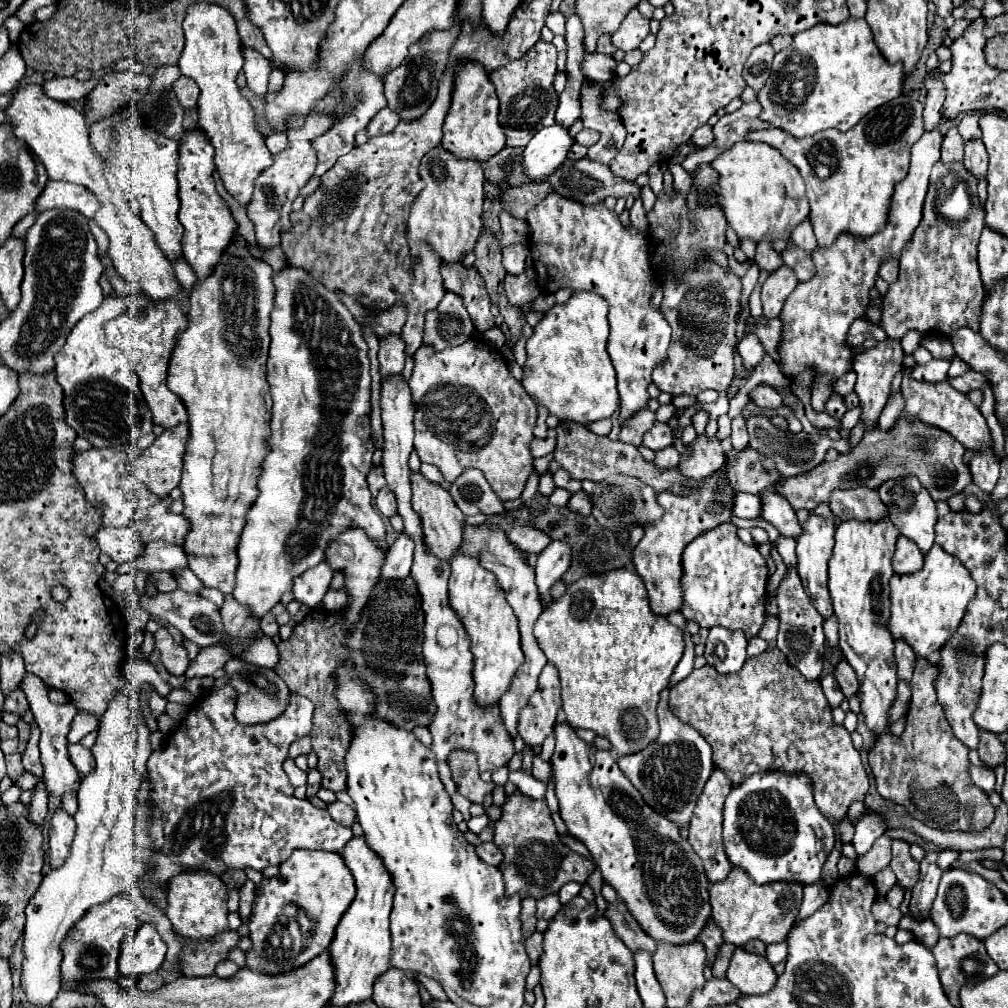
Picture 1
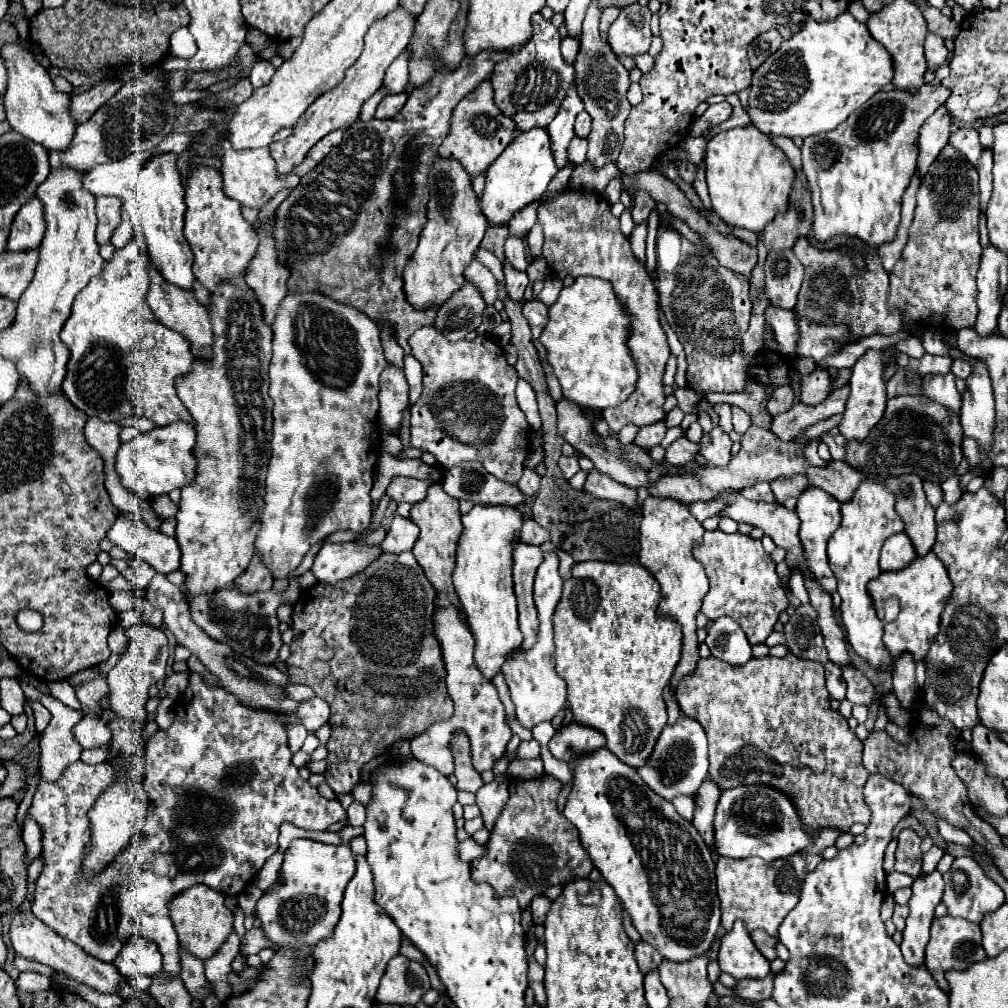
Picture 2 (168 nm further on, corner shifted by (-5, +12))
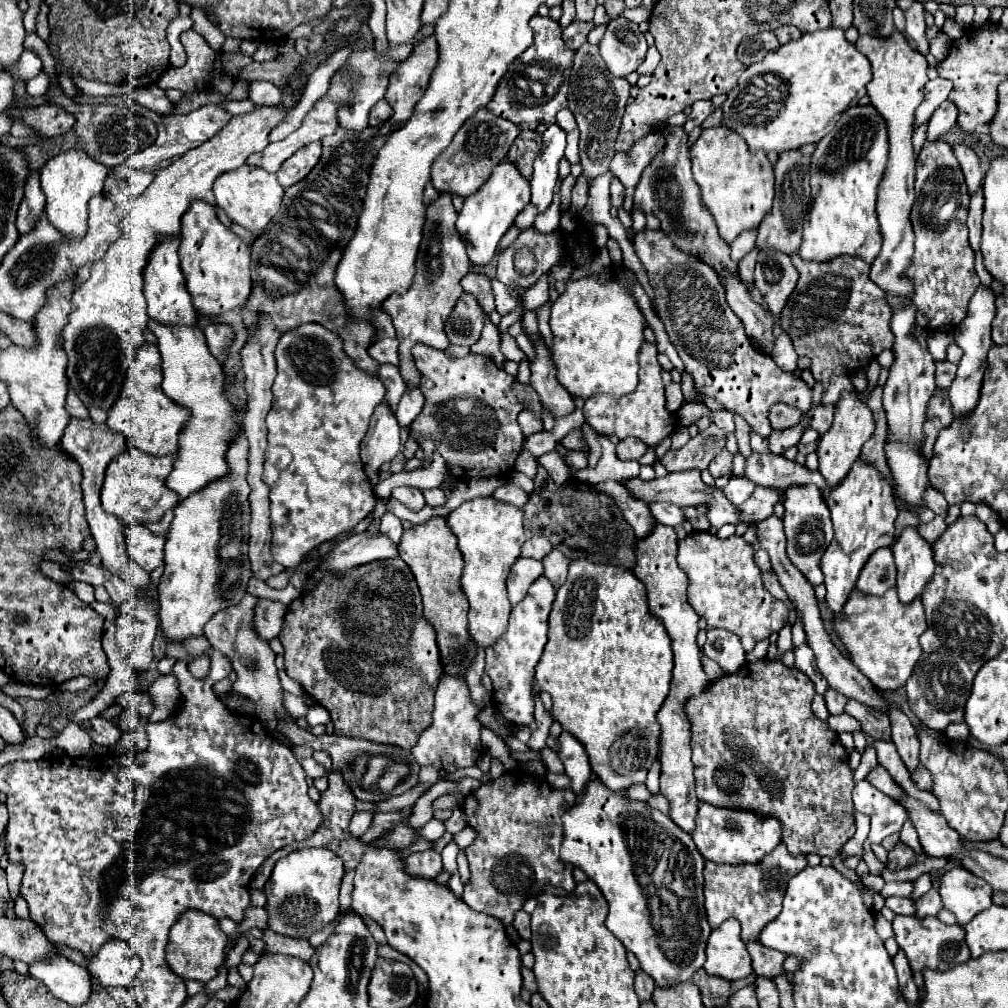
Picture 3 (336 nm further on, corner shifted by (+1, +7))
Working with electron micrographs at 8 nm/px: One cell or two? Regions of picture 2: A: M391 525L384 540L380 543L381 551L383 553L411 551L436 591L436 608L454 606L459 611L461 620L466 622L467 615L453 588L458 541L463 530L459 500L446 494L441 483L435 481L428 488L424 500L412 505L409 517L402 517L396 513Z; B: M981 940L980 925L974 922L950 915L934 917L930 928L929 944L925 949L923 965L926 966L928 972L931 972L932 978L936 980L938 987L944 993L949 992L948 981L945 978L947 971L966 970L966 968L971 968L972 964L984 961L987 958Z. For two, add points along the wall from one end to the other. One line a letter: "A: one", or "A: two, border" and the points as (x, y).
A: two, border (408, 517), (418, 528), (417, 537), (411, 547), (411, 551)
B: one

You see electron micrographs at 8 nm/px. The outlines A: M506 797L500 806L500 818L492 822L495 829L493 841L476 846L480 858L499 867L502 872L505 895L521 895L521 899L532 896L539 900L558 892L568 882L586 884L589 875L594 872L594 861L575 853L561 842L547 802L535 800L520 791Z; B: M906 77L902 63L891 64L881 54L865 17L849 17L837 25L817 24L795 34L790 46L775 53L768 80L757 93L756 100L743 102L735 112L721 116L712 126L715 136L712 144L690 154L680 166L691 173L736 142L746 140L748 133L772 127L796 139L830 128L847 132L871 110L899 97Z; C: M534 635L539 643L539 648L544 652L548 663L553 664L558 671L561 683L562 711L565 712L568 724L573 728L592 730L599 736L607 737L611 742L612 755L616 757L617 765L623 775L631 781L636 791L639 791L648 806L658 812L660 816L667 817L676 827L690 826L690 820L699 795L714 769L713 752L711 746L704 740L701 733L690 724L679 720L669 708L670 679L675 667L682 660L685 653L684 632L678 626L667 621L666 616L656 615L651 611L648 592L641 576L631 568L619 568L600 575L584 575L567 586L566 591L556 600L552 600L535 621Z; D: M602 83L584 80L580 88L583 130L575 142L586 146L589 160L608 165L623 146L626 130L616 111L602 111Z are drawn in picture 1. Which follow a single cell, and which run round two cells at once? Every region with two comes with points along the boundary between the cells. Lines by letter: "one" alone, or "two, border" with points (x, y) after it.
A: two, border (493, 841), (503, 854), (498, 866)
B: two, border (756, 100), (762, 109), (758, 117), (772, 126)
C: two, border (668, 688), (659, 693), (655, 710), (659, 726), (656, 737), (642, 750), (616, 758)
D: two, border (584, 128), (592, 128), (599, 133), (598, 140), (588, 148)

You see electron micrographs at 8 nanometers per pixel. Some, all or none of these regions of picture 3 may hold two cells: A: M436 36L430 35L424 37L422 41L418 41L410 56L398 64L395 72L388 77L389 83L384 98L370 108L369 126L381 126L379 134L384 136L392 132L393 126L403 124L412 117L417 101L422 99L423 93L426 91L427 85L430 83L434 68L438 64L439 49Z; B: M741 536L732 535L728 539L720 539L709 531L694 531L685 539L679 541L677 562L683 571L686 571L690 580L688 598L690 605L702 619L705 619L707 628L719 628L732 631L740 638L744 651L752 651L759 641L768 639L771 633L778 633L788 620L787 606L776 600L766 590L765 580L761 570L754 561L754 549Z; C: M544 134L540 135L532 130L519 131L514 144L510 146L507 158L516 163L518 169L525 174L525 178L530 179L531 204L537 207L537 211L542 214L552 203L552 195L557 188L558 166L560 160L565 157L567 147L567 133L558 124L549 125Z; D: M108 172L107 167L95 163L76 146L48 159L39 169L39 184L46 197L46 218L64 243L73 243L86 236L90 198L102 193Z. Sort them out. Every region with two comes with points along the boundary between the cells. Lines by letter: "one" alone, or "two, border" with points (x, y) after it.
A: two, border (382, 98), (389, 104), (392, 110), (389, 118), (382, 125)
B: one
C: two, border (541, 135), (540, 150), (533, 159), (530, 178)
D: one

